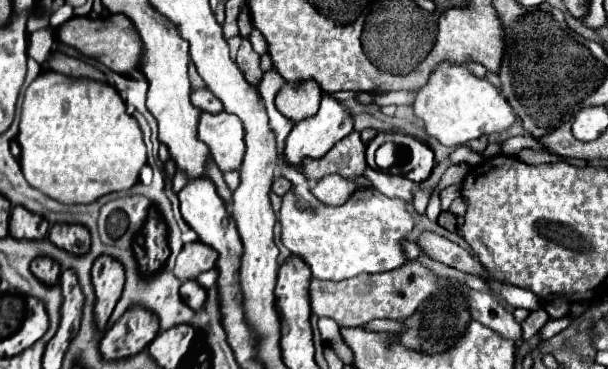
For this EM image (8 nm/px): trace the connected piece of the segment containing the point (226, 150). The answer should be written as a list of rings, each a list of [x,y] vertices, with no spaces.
[[[202,112],[198,120],[198,138],[208,144],[210,154],[222,172],[238,170],[246,148],[242,144],[242,122],[238,116],[228,112]]]

